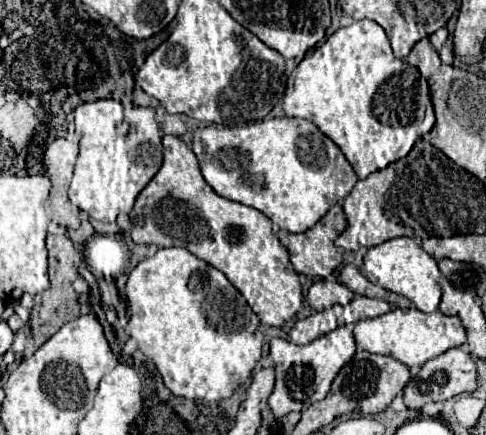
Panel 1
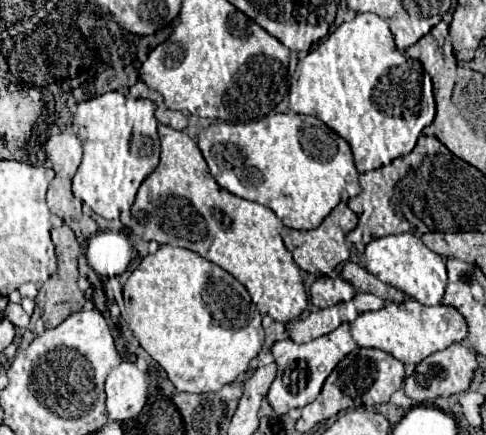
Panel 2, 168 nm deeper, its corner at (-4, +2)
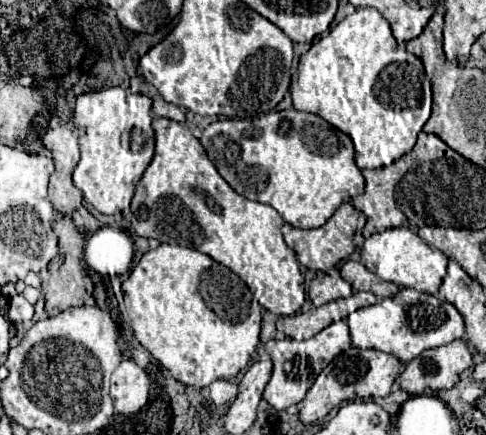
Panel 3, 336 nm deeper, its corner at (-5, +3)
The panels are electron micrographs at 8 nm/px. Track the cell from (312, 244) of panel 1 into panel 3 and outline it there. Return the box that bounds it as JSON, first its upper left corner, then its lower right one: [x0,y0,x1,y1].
[282,203,364,271]

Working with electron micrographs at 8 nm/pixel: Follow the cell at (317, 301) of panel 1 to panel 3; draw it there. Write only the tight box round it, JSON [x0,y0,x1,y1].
[308,273,352,307]

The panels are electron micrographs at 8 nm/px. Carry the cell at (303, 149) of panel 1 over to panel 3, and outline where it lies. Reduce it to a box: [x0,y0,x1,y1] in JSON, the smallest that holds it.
[200,109,364,229]

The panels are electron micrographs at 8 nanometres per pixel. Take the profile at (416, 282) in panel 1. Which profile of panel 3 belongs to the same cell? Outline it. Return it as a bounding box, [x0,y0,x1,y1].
[362,227,448,295]

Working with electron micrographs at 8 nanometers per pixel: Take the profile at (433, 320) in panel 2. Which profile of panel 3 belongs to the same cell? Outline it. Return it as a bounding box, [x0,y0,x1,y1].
[348,289,464,363]

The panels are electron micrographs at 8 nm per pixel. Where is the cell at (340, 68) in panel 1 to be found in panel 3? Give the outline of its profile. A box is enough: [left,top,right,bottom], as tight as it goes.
[289,7,432,169]

